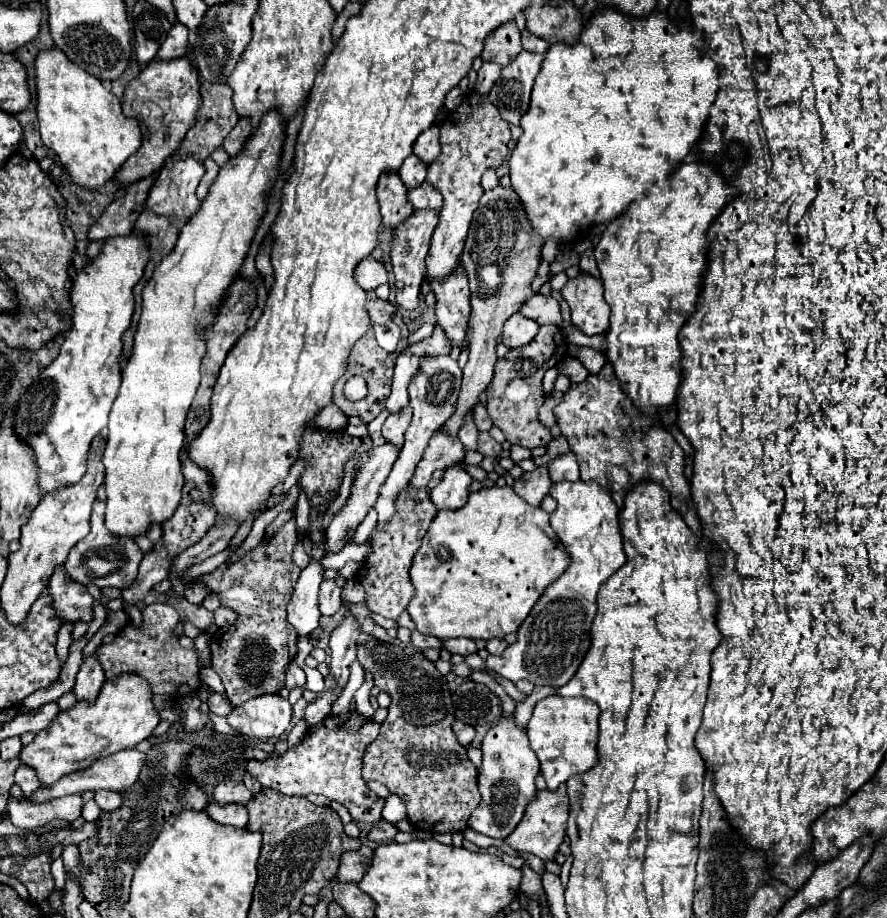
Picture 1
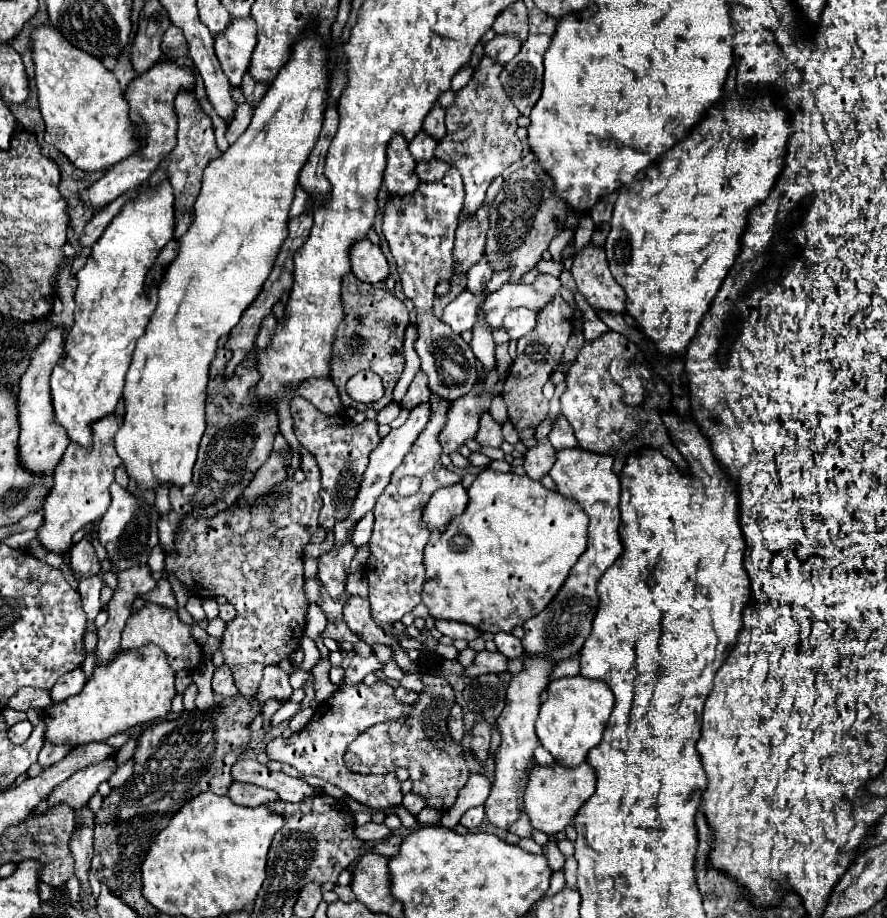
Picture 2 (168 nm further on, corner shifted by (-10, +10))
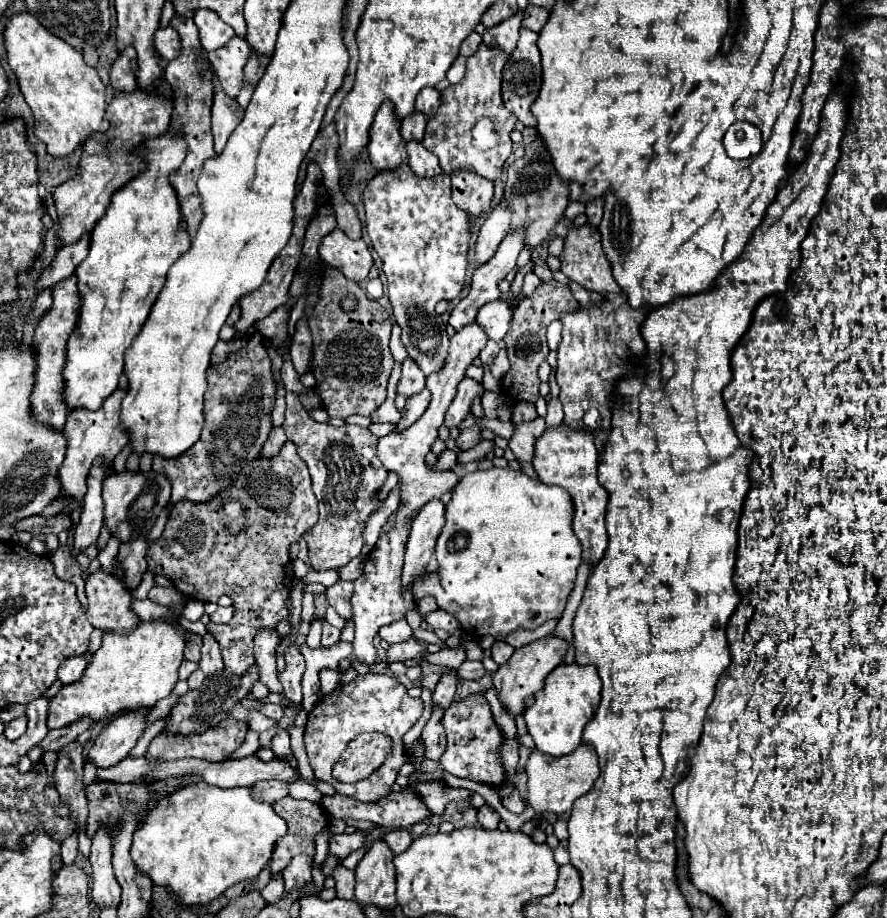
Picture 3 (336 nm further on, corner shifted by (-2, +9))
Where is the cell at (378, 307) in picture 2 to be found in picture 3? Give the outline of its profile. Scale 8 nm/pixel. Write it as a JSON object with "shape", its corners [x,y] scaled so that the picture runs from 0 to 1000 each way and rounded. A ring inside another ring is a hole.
{"shape":[[[366,291],[362,324],[355,332],[353,345],[348,347],[348,358],[353,363],[353,389],[348,402],[357,413],[353,426],[362,435],[371,454],[393,454],[400,450],[418,452],[434,437],[436,415],[445,395],[439,382],[441,354],[434,334],[405,308],[391,304],[384,295]],[[393,319],[405,326],[405,332],[400,339],[389,341],[382,334],[382,328]]]}

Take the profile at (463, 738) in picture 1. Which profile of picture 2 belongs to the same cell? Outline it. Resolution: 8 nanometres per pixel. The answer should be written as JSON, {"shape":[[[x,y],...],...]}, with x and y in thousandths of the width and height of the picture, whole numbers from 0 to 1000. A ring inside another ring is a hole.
{"shape":[[[513,769],[508,771],[508,778],[506,778],[506,784],[504,784],[504,791],[506,791],[506,795],[508,795],[508,802],[511,802],[515,808],[520,808],[522,802],[524,802],[524,789],[522,789],[520,776],[517,776],[517,778],[513,776]]]}

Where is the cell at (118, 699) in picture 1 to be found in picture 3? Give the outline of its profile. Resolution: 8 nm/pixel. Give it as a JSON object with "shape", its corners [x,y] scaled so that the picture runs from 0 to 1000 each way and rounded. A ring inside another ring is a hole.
{"shape":[[[193,661],[193,676],[197,676],[197,681],[186,674],[177,674],[159,676],[143,692],[116,687],[116,703],[105,711],[91,740],[80,746],[71,746],[57,761],[53,783],[55,794],[76,792],[91,781],[103,781],[105,785],[123,783],[159,768],[172,770],[179,761],[188,759],[202,740],[200,731],[209,707],[209,687],[202,681],[202,670],[204,666]]]}

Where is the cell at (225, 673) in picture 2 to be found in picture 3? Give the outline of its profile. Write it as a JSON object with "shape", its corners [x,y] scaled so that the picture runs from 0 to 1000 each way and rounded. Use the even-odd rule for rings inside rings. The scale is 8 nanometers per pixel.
{"shape":[[[233,690],[233,692],[229,694],[224,729],[227,729],[231,735],[240,735],[242,731],[251,731],[249,707],[247,707],[247,700],[242,698],[242,694],[240,694],[238,690]]]}

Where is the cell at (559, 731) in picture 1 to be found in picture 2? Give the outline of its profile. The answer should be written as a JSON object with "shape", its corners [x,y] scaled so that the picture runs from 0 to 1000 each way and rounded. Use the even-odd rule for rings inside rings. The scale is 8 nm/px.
{"shape":[[[657,736],[630,739],[617,747],[617,763],[610,767],[603,797],[610,813],[621,819],[626,830],[639,837],[648,837],[660,830],[662,819],[680,804],[687,778],[691,773],[691,756],[682,743],[662,741]]]}

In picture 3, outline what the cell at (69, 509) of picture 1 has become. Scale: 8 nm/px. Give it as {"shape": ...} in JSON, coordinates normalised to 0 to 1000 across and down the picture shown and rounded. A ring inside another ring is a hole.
{"shape":[[[132,424],[125,432],[118,435],[114,446],[109,448],[98,448],[98,446],[87,446],[80,448],[71,467],[71,474],[76,476],[76,496],[73,502],[67,511],[67,524],[69,524],[69,541],[78,541],[85,548],[91,548],[96,535],[98,535],[98,517],[109,498],[118,498],[121,504],[130,500],[130,496],[145,483],[143,467],[136,465],[134,448],[136,448],[136,435],[141,432],[143,424]]]}

